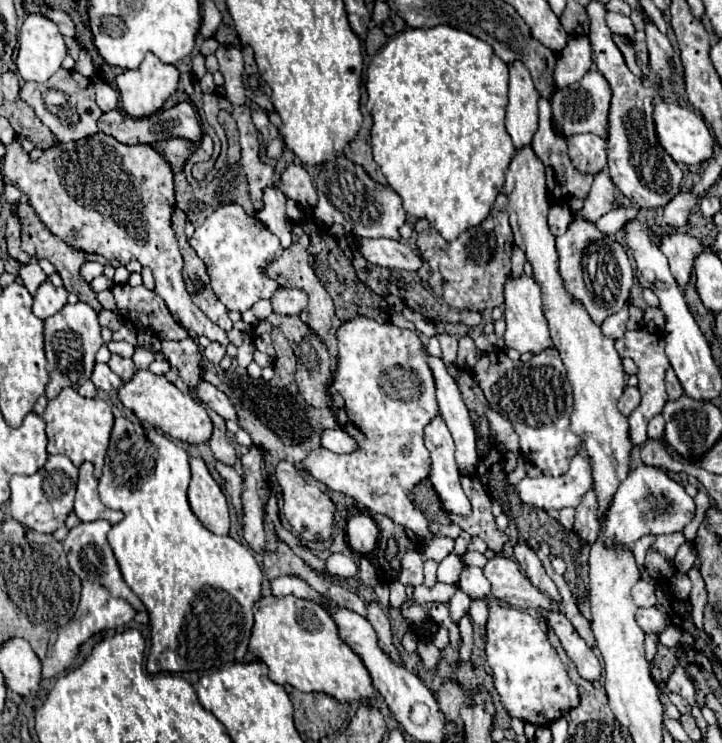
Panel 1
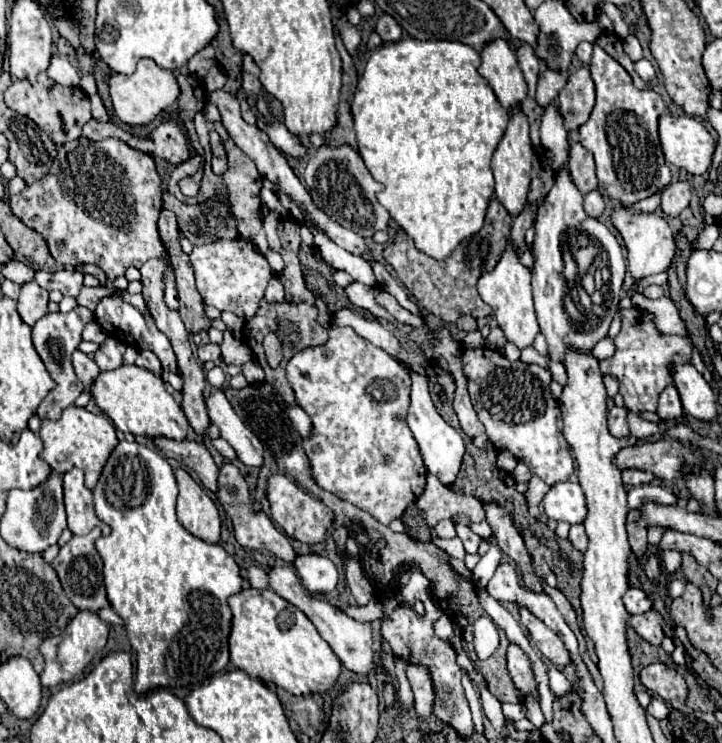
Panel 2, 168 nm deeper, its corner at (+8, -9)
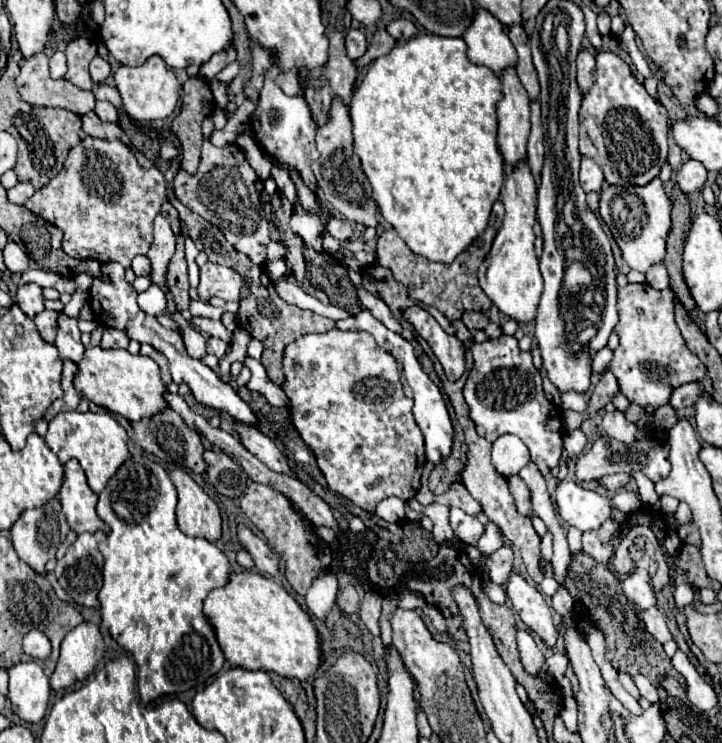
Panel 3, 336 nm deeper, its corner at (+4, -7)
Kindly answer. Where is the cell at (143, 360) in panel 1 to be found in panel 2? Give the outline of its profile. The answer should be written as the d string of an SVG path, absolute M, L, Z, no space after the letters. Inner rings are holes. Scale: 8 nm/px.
M143 349L143 351L139 351L139 357L137 357L137 361L135 361L139 367L147 367L147 369L151 369L157 377L161 375L162 365L159 359L157 359L157 355L155 353L151 353L151 351L147 351L147 349Z

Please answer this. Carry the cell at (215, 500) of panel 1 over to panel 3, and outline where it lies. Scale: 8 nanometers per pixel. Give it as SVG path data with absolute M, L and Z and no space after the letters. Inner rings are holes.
M175 467L171 473L171 479L179 491L179 503L177 503L177 523L179 529L185 535L191 537L203 537L207 541L217 541L221 539L221 513L217 503L191 479L191 475L183 467Z

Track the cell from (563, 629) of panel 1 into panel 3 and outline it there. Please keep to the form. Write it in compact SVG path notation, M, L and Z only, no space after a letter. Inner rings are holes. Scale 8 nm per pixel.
M511 573L511 579L507 581L505 591L513 603L513 609L523 619L523 623L535 635L539 635L539 639L545 643L547 649L553 649L557 643L557 631L553 625L551 611L543 599L543 595L537 591L537 587L529 585L517 573Z

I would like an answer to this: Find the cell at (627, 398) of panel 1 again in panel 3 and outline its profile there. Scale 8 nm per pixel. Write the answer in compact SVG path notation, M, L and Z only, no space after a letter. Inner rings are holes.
M617 409L603 415L603 429L609 437L613 437L621 443L635 441L635 433L637 433L637 427L631 421L627 421L627 417Z

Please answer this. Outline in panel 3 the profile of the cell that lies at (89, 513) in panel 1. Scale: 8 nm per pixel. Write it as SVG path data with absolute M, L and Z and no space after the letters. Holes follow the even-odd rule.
M77 459L65 463L65 479L59 489L59 497L67 523L75 533L95 533L97 529L109 533L109 527L95 511L97 495L91 491Z

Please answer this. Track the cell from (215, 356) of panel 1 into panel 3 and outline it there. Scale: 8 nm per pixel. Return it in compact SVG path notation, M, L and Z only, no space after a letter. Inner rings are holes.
M211 337L211 339L207 341L207 353L215 355L215 357L219 357L219 359L227 353L227 347L229 347L229 345L223 343L221 339L213 339L213 337Z

